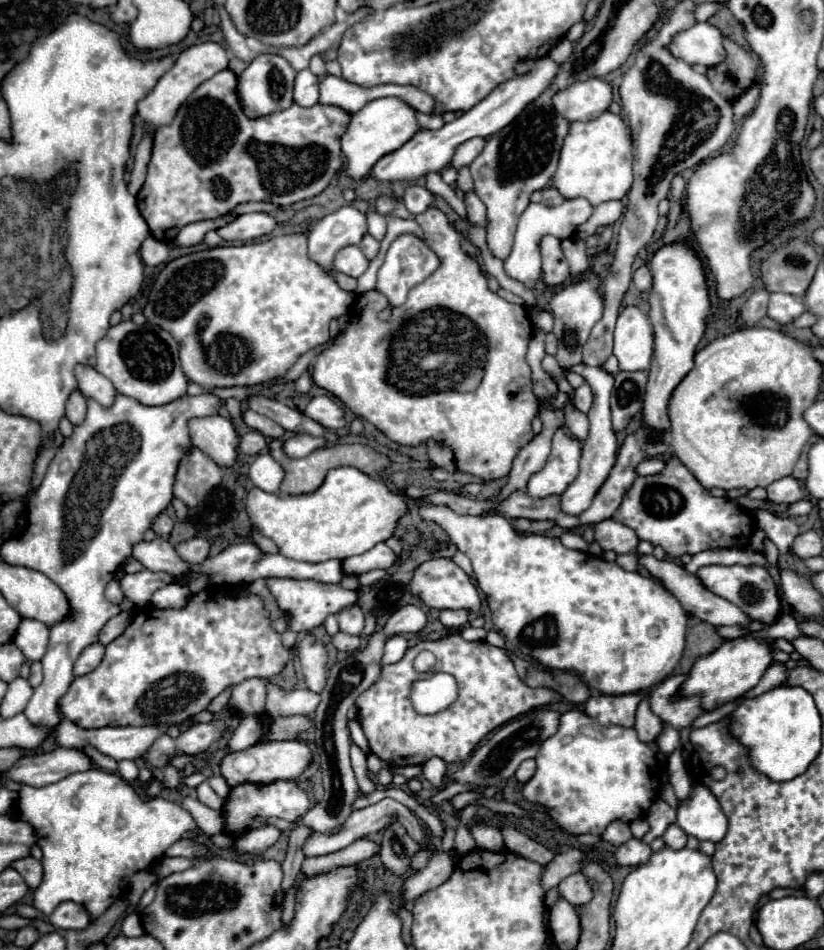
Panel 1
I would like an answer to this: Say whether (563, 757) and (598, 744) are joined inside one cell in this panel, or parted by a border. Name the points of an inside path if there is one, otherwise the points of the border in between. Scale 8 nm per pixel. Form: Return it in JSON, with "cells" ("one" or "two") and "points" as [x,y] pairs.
{"cells":"one","points":[[581,756]]}

